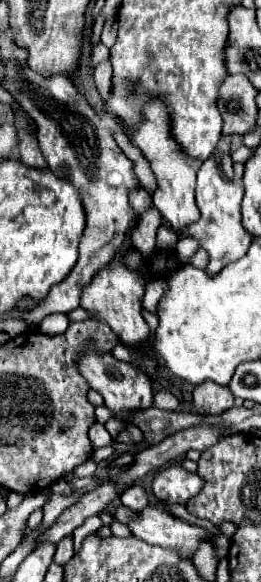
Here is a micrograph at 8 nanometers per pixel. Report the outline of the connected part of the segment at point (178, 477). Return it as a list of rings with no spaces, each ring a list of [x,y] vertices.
[[[169,465],[155,473],[153,477],[153,493],[157,499],[167,503],[185,505],[191,497],[199,493],[205,481],[197,473],[185,471],[181,465]]]

